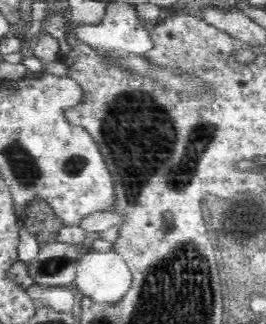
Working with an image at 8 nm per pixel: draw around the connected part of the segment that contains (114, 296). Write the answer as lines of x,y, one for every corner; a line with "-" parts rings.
114,249
108,252
90,250
80,257
77,276
70,286
99,304
116,304
129,292
132,280
128,263

